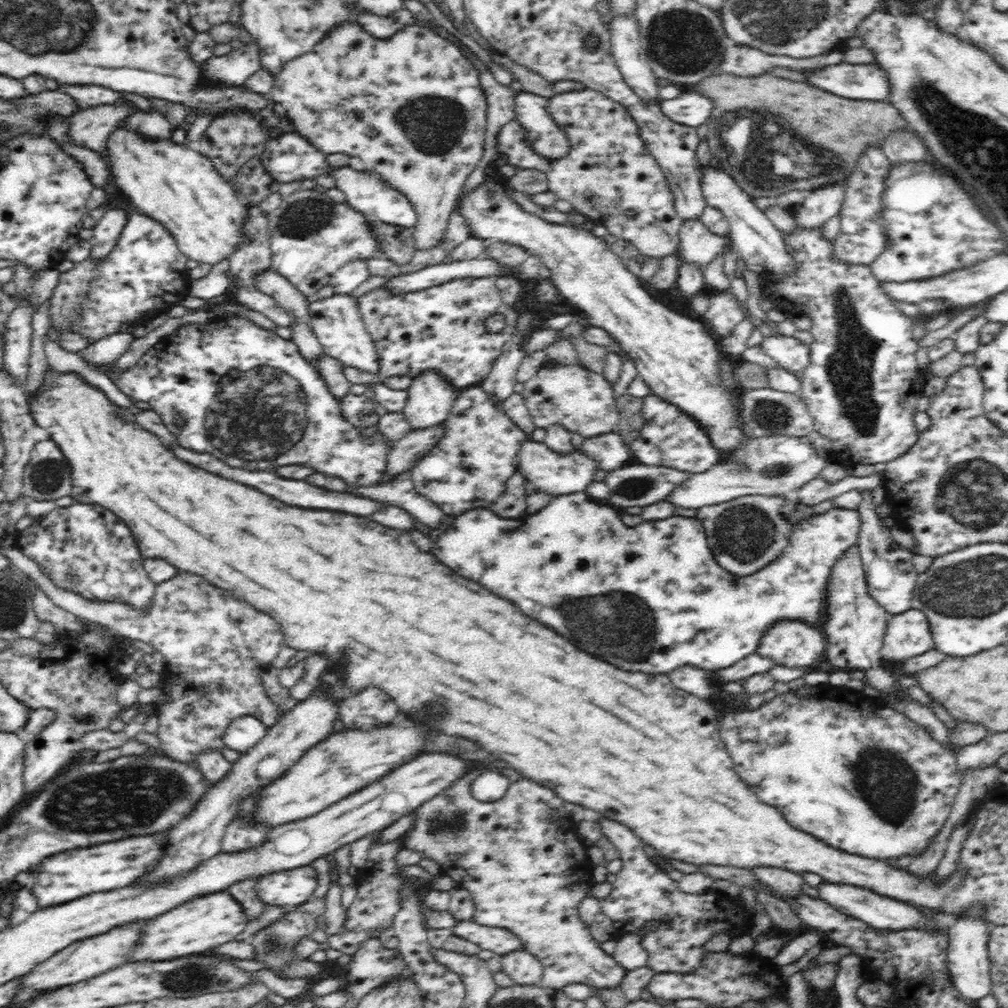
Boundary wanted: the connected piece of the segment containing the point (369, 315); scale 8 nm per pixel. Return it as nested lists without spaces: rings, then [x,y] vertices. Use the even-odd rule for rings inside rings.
[[[495,277],[459,278],[404,295],[394,295],[382,286],[360,297],[357,305],[367,331],[374,341],[380,363],[378,374],[382,378],[408,376],[415,379],[424,371],[436,371],[458,390],[477,385],[490,374],[504,344],[514,334],[519,314],[501,299]],[[492,314],[502,314],[505,318],[505,327],[498,333],[490,333],[484,325],[484,320]]]

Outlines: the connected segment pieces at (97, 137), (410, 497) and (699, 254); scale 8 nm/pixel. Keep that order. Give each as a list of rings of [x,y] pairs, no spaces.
[[[129,101],[115,104],[102,104],[81,108],[69,118],[70,124],[67,140],[78,147],[94,150],[105,155],[108,136],[116,130],[119,122],[129,117],[134,110],[134,104]]]
[[[410,471],[397,474],[394,478],[376,486],[352,484],[350,490],[354,494],[366,496],[384,505],[404,508],[404,511],[430,528],[438,528],[442,518],[445,518],[442,509],[416,492]]]
[[[700,218],[681,220],[678,255],[682,262],[697,264],[704,272],[718,254],[726,252],[728,244],[728,236],[718,236],[710,232]]]

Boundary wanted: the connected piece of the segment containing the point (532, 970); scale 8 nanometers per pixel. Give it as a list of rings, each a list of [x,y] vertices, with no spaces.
[[[520,948],[500,956],[502,971],[519,986],[541,986],[543,966],[539,959]]]

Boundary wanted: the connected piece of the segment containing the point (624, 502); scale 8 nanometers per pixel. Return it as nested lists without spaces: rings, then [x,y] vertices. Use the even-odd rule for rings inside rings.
[[[640,463],[620,467],[618,470],[608,471],[608,474],[606,474],[606,486],[610,488],[608,502],[612,502],[614,506],[622,506],[622,508],[646,506],[646,504],[661,502],[666,500],[668,495],[672,494],[672,490],[690,475],[689,472],[682,472],[665,466],[648,466]]]

